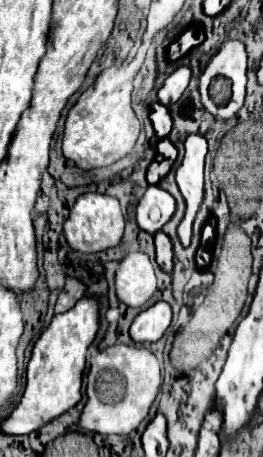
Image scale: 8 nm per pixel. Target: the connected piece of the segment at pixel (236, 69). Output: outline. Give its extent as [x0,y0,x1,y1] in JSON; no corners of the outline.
[199,39,247,119]

